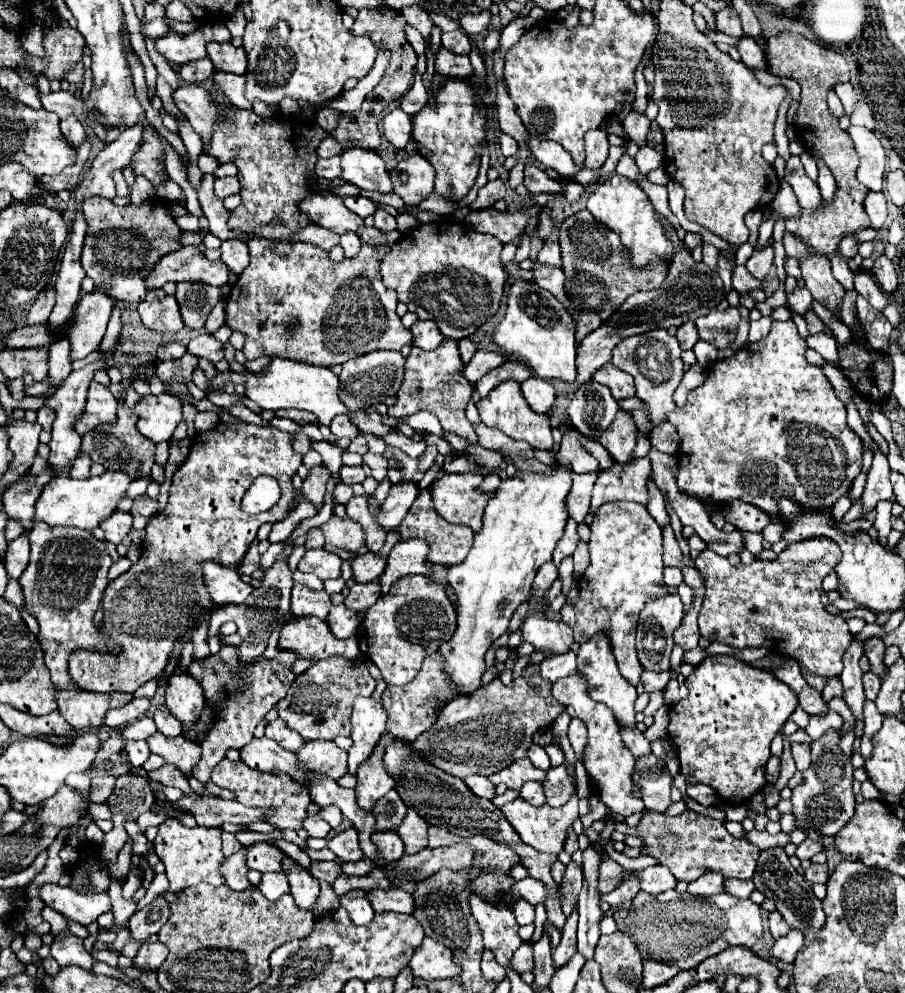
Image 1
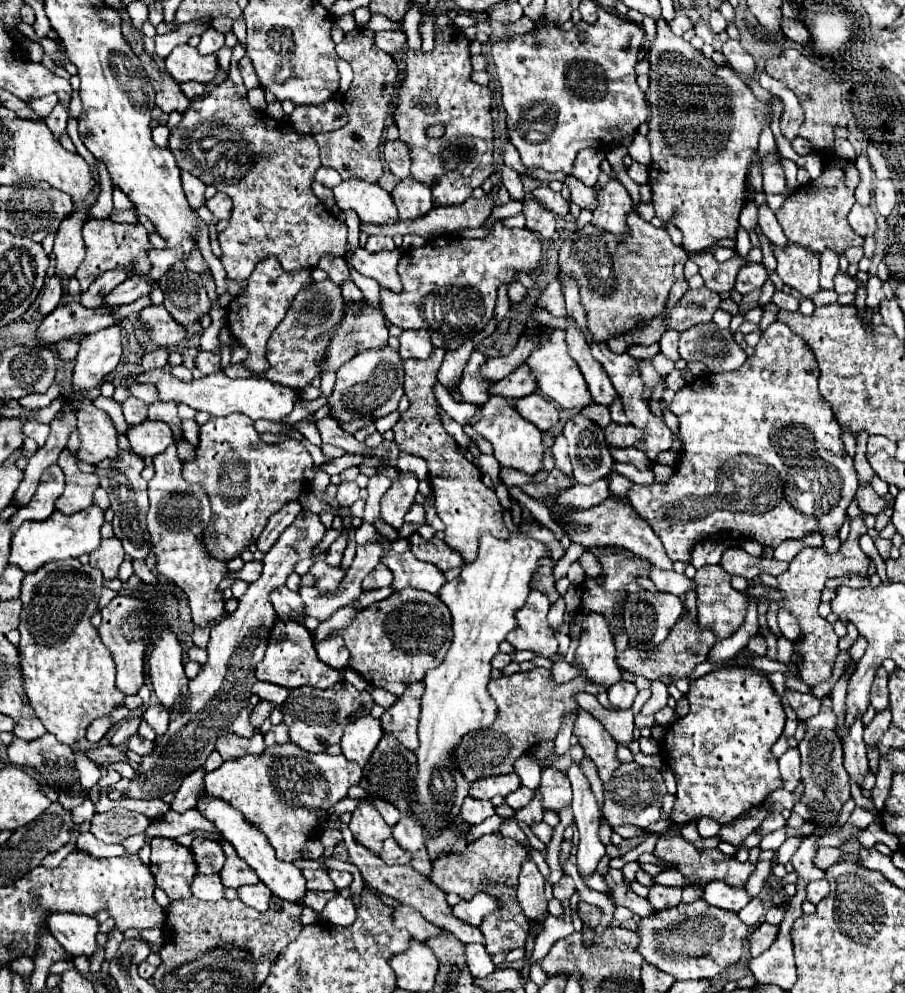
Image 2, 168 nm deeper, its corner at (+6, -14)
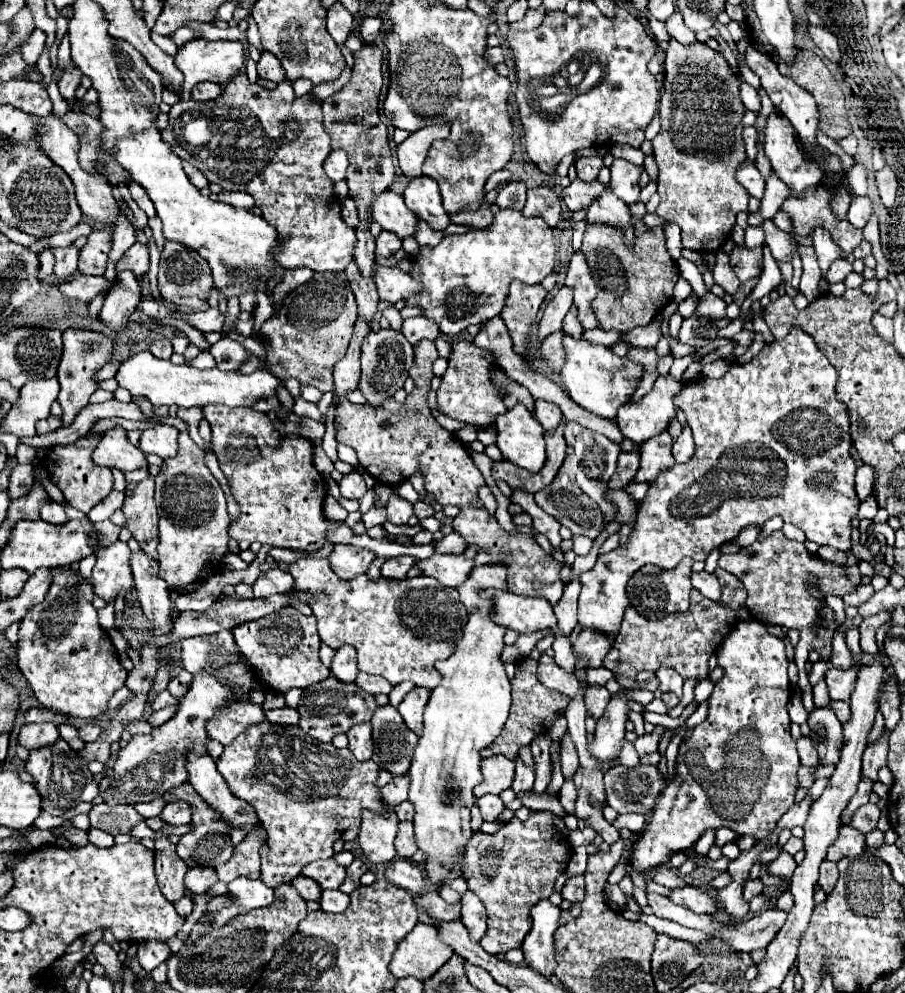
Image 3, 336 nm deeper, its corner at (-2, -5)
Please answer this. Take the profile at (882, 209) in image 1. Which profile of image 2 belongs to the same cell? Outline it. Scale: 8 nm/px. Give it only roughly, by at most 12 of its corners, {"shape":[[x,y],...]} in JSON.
{"shape":[[854,204],[848,224],[860,236],[876,230],[870,206]]}

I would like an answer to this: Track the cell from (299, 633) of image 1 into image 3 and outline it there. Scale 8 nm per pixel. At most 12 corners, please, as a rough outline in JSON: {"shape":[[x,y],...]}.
{"shape":[[294,607],[246,621],[236,645],[270,689],[330,677],[316,617]]}

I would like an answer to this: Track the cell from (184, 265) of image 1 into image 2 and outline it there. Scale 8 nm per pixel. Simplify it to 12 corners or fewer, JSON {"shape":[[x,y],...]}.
{"shape":[[132,276],[104,294],[106,306],[150,294],[148,276]]}

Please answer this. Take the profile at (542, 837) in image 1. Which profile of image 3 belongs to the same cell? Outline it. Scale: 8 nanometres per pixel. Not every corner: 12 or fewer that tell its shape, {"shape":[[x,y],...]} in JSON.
{"shape":[[548,899],[532,907],[524,961],[544,977],[554,973],[554,931],[560,907]]}

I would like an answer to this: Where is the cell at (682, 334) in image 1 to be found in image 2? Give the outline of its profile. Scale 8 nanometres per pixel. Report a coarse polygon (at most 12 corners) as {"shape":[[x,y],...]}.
{"shape":[[666,330],[658,342],[660,352],[678,360],[678,332]]}

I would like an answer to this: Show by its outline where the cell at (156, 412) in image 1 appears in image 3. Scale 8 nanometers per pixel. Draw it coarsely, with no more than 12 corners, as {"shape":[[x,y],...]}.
{"shape":[[176,427],[142,431],[140,449],[162,459],[178,451]]}

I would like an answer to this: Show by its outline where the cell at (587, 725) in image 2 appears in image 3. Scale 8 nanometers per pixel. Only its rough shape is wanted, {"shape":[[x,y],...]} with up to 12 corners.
{"shape":[[590,687],[584,695],[588,715],[598,721],[610,701],[606,687]]}

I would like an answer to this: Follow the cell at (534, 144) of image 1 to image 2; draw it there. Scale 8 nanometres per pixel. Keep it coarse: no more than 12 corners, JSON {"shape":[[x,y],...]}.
{"shape":[[574,176],[566,178],[572,202],[582,210],[596,210],[594,188]]}

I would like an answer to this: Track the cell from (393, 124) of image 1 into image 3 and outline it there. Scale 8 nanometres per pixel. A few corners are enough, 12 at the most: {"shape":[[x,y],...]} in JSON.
{"shape":[[450,123],[430,125],[396,147],[402,173],[422,175],[430,143],[450,135]]}

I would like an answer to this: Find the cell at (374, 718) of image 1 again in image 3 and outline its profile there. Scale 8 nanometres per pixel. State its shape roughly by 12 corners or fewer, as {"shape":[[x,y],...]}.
{"shape":[[354,725],[346,735],[358,761],[372,757],[372,725]]}

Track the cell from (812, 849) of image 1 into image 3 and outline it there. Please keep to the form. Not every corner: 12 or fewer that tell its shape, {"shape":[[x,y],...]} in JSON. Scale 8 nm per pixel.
{"shape":[[848,825],[838,839],[826,859],[856,857],[864,851],[864,835]]}

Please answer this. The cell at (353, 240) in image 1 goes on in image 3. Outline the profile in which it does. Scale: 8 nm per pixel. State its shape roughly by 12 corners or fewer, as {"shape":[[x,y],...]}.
{"shape":[[356,321],[348,353],[334,365],[334,405],[356,389],[368,323]]}

